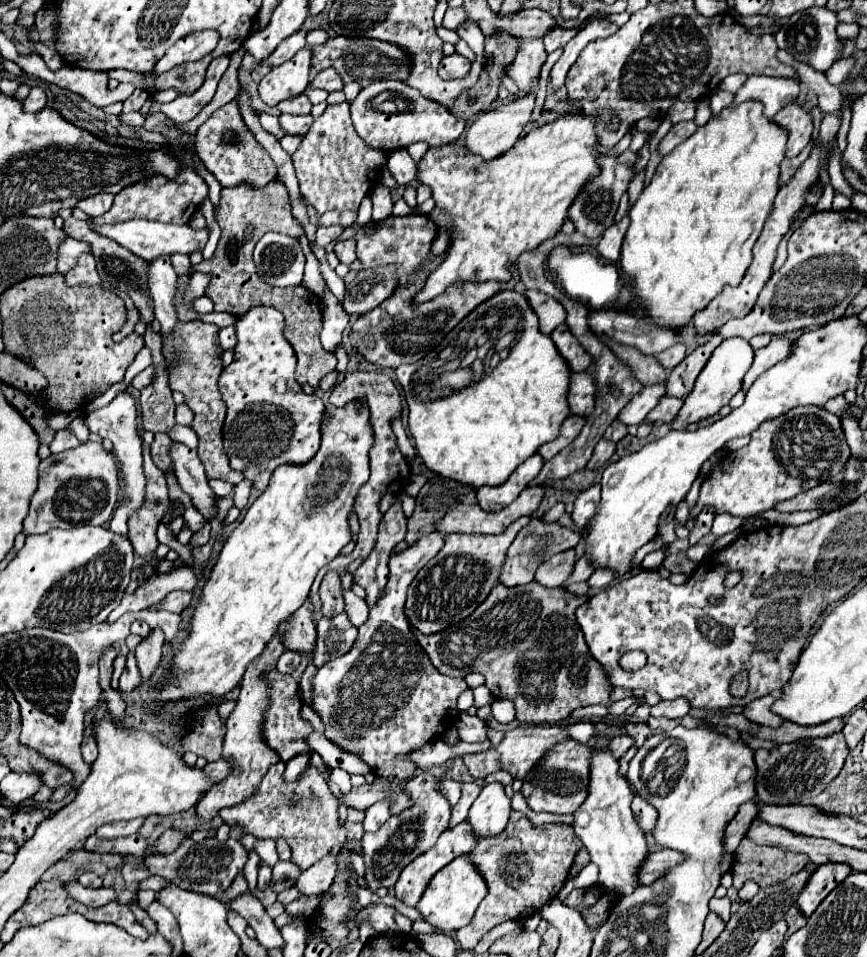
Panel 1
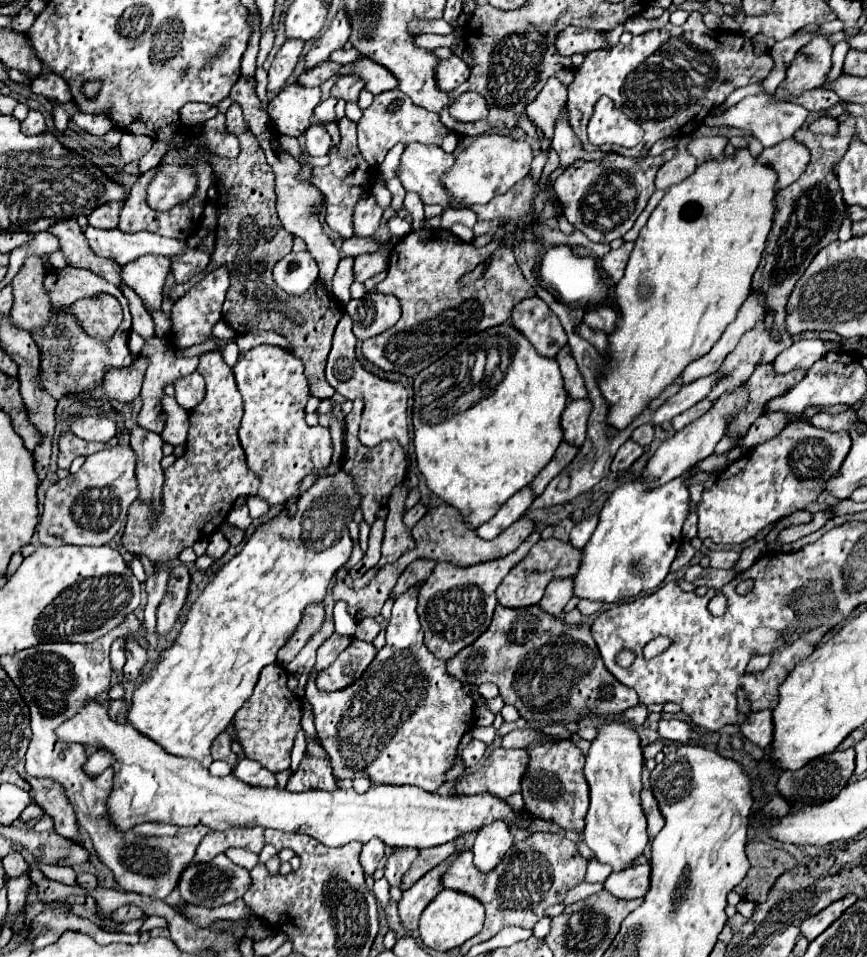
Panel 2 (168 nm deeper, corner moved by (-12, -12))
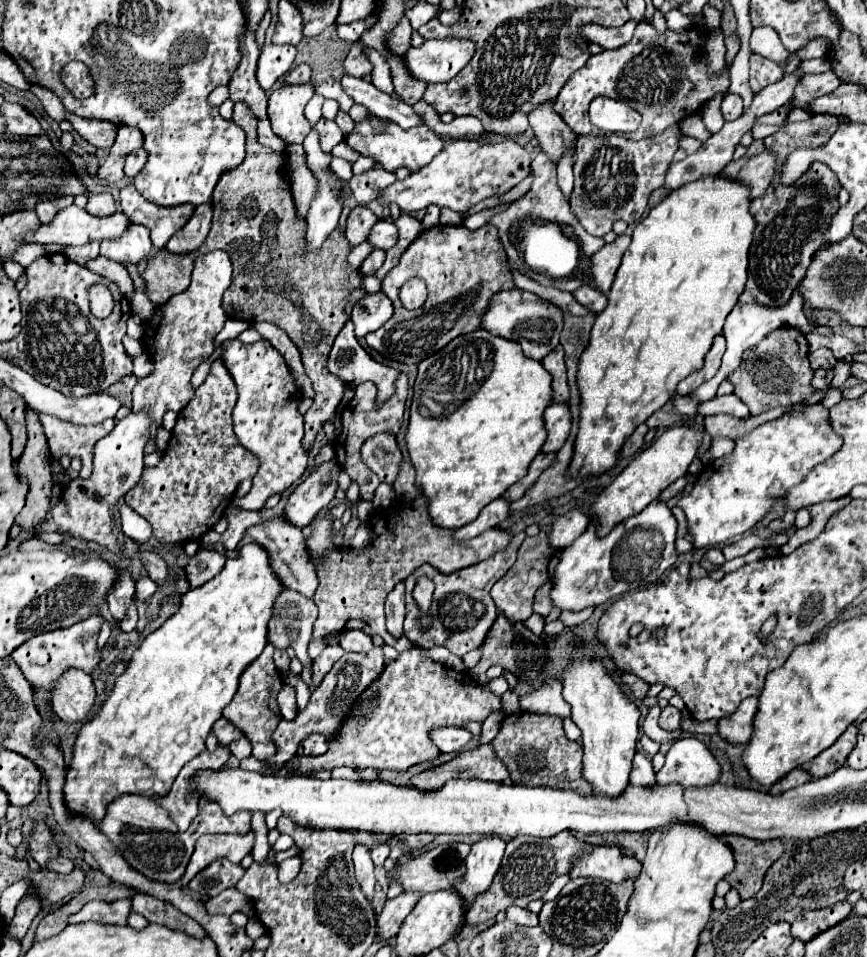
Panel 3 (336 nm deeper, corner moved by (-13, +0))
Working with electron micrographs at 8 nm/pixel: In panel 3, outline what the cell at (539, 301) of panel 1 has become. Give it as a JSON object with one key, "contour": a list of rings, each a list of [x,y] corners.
{"contour":[[[512,288],[512,290],[504,290],[504,292],[492,296],[492,300],[488,302],[488,310],[482,316],[480,328],[494,332],[494,336],[504,336],[506,340],[516,340],[522,346],[524,356],[528,356],[532,360],[542,360],[560,342],[562,310],[532,292]]]}

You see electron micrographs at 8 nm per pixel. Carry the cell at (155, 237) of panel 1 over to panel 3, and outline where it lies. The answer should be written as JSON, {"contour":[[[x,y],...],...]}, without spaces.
{"contour":[[[68,206],[68,208],[62,208],[60,212],[56,212],[56,216],[52,218],[52,222],[48,224],[40,224],[40,228],[32,230],[32,232],[26,232],[24,234],[24,244],[60,244],[60,246],[78,246],[78,244],[88,244],[90,240],[106,240],[106,238],[118,238],[126,228],[128,228],[130,220],[122,214],[122,212],[116,212],[108,218],[96,218],[96,216],[90,216],[86,210],[78,208],[78,206]]]}

